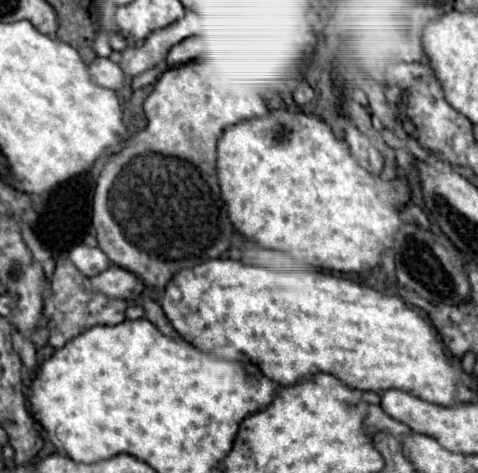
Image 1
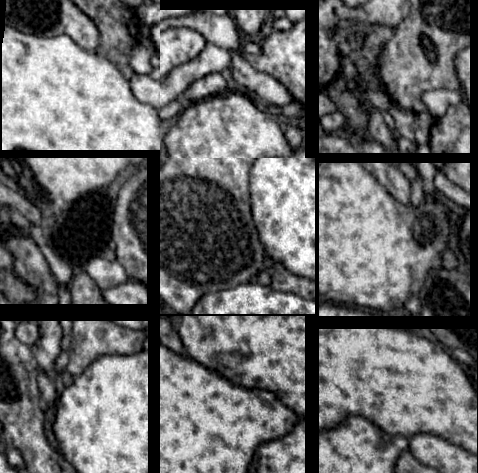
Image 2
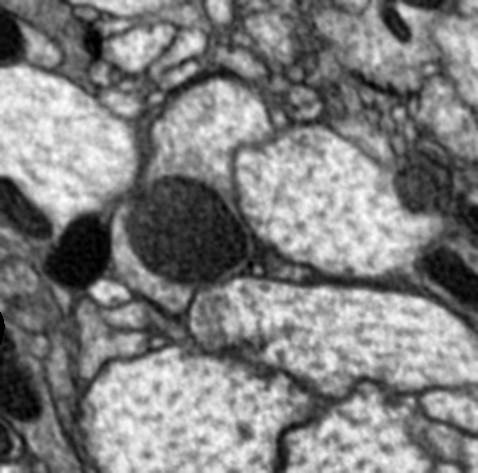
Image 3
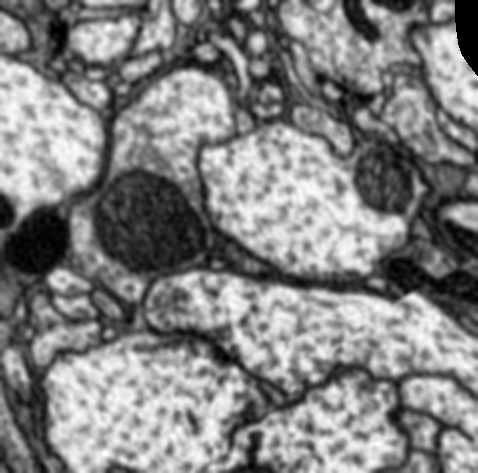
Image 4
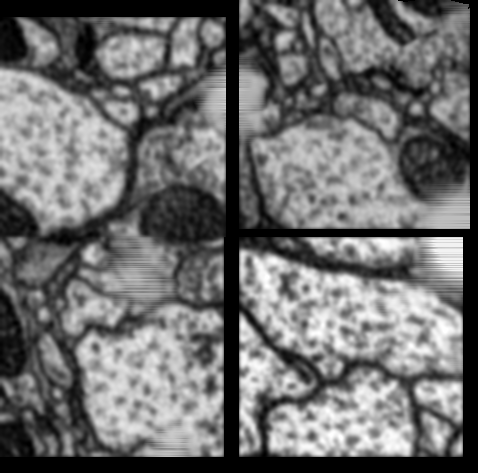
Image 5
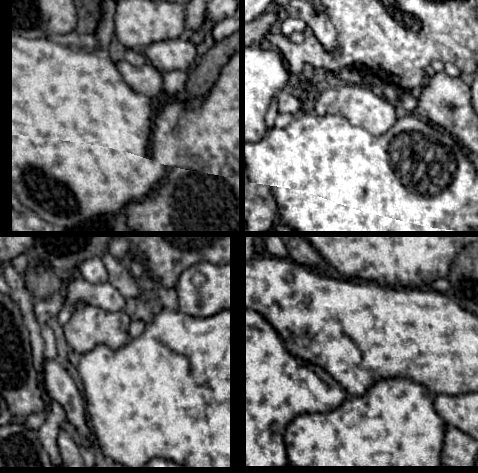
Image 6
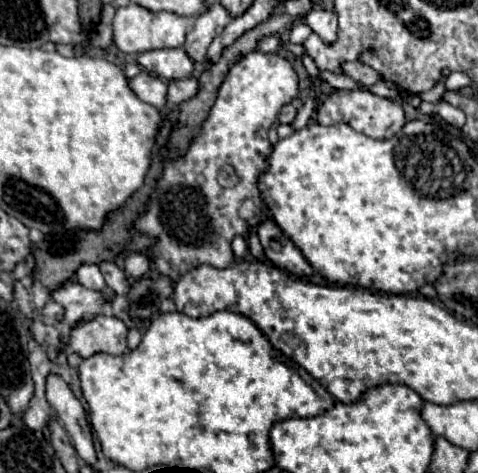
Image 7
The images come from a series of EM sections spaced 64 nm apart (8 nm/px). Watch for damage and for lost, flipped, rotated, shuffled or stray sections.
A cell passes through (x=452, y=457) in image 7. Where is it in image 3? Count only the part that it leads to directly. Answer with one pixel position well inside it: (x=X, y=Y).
(x=442, y=441)

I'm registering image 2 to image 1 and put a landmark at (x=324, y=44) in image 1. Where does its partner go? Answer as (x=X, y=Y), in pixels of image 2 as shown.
(x=352, y=67)

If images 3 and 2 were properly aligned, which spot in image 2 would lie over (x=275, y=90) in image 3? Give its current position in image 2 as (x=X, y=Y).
(x=294, y=113)

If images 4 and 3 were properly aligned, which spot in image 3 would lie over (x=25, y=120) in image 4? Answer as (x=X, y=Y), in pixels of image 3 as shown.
(x=61, y=133)

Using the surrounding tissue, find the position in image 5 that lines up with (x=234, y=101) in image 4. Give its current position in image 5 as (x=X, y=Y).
(x=264, y=99)

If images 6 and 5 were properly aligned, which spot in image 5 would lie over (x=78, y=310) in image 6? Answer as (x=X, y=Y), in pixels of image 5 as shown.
(x=75, y=295)

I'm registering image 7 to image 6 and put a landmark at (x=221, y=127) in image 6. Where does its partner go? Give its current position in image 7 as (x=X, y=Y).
(x=221, y=135)

